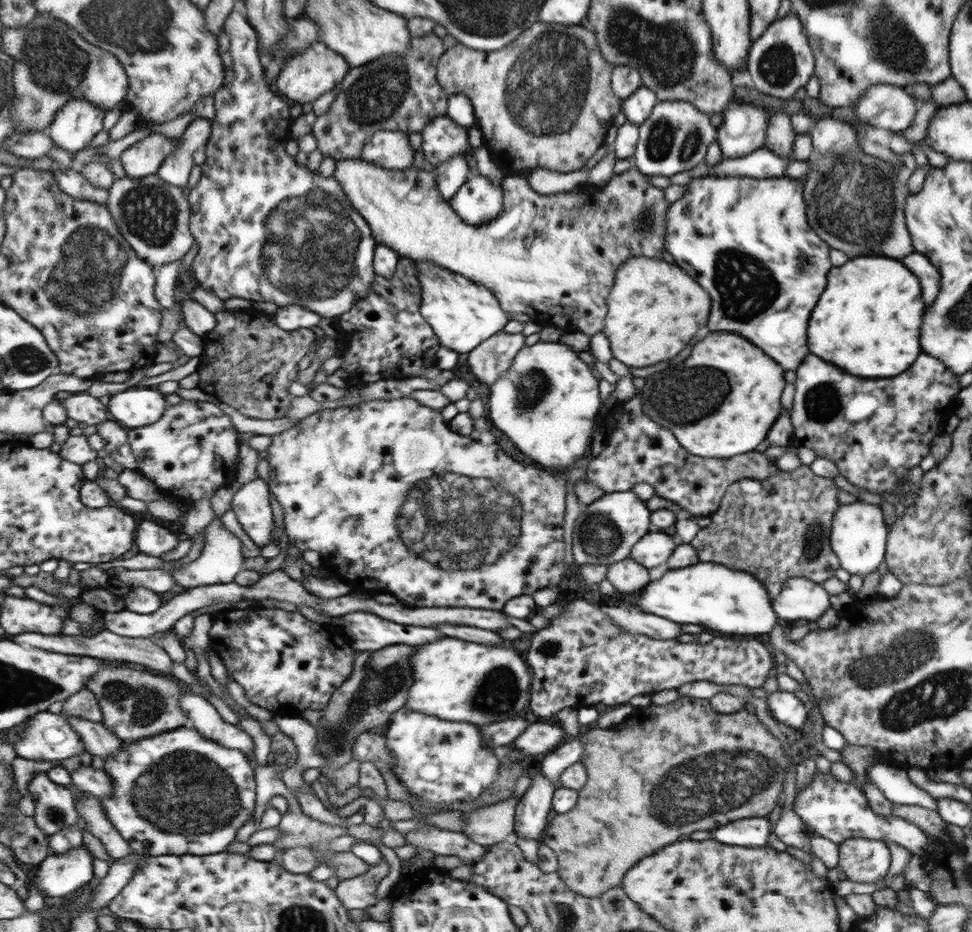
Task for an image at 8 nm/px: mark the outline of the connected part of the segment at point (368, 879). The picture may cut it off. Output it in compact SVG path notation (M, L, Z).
M379 860L360 876L341 881L336 891L348 910L365 909L378 902L375 892L378 884L390 872L388 860Z

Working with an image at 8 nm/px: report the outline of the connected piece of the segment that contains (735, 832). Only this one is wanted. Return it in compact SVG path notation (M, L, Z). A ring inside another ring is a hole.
M769 816L743 818L710 830L715 841L743 847L763 847L767 844L772 827Z

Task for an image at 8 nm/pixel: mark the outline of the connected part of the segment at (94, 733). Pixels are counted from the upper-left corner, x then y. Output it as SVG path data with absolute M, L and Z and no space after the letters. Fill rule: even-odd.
M66 714L66 716L71 725L86 741L87 750L90 753L108 760L117 756L125 748L126 741L113 730L110 730L103 722L94 722L79 716L71 716L71 714Z

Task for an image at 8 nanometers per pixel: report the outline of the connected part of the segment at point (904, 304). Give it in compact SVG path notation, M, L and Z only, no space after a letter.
M884 256L852 258L828 274L828 294L812 318L812 354L862 378L898 376L920 354L922 314L918 278L904 264Z

